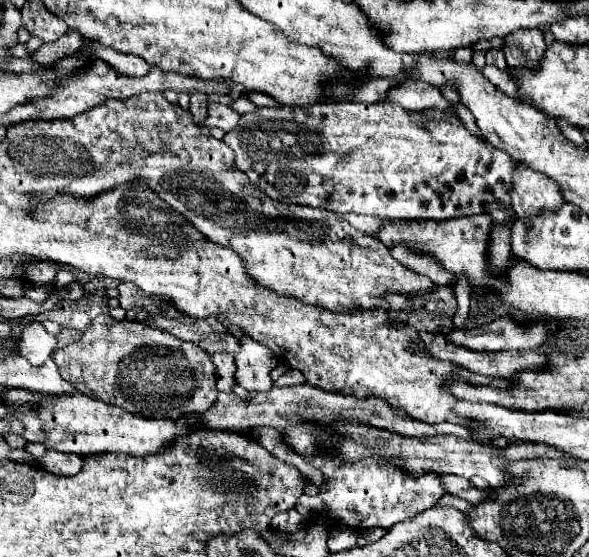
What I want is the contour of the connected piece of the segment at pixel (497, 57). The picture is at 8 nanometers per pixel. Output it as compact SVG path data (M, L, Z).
M492 48L492 50L488 50L488 52L486 52L486 64L492 64L492 66L496 66L496 68L500 68L500 70L506 70L508 64L506 64L506 60L504 60L502 48Z

